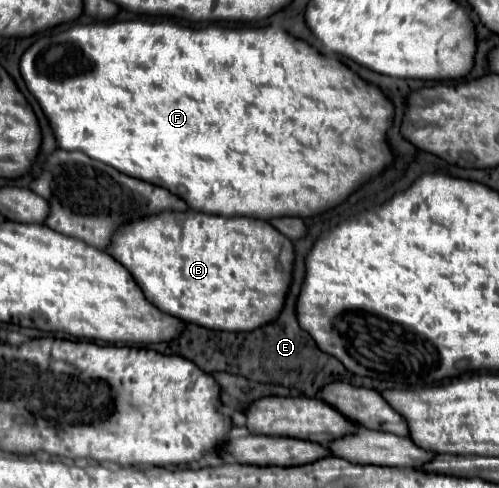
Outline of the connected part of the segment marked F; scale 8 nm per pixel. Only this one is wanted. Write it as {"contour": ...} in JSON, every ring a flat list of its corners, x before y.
{"contour":[[126,20,126,22,110,22,110,24,74,24,62,32,50,32,50,34,42,34,42,38,38,38,20,58,20,74,26,82,26,88,30,90,30,94,38,100,44,116,48,118,50,126,52,126,52,132,54,132,54,138,58,142,58,146,62,150,80,150,84,154,88,154,90,158,98,160,98,162,106,162,110,166,114,166,116,170,122,170,122,174,130,174,132,178,142,178,146,182,154,182,156,186,162,186,166,190,170,190,172,194,178,194,178,198,182,198,192,210,198,210,198,212,210,212,210,214,220,214,220,216,248,216,248,218,260,218,260,220,270,220,270,218,278,218,278,216,302,216,302,218,308,218,312,214,318,214,330,206,336,206,340,204,350,192,354,192,360,182,368,180,370,176,374,176,376,172,380,172,388,162,392,162,392,156,390,156,390,150,388,150,388,144,386,144,386,130,390,126,390,120,392,120,392,104,390,100,376,88,376,86,370,86,366,84,364,80,360,80,348,66,346,66,346,76,344,76,344,64,330,56,330,62,328,62,328,56,322,56,318,50,310,48,306,42,302,40,296,40,294,36,290,36,288,32,284,32,282,28,274,28,274,26,266,26,266,28,222,28,222,26,204,26,204,28,188,28,188,26,180,26,180,24,174,24,174,22,144,22,144,20]]}

